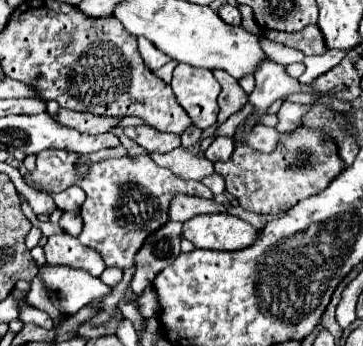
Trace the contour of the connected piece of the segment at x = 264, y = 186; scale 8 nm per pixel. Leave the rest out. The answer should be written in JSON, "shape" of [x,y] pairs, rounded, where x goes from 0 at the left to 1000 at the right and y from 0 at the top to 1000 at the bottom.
{"shape":[[[829,373],[829,384],[807,384],[807,396],[774,390],[774,431],[763,431],[763,442],[730,448],[691,425],[653,419],[631,465],[592,471],[592,494],[614,506],[625,558],[658,575],[669,604],[774,621],[829,575],[884,558],[945,494],[945,465],[928,448],[923,413],[895,384]]]}

